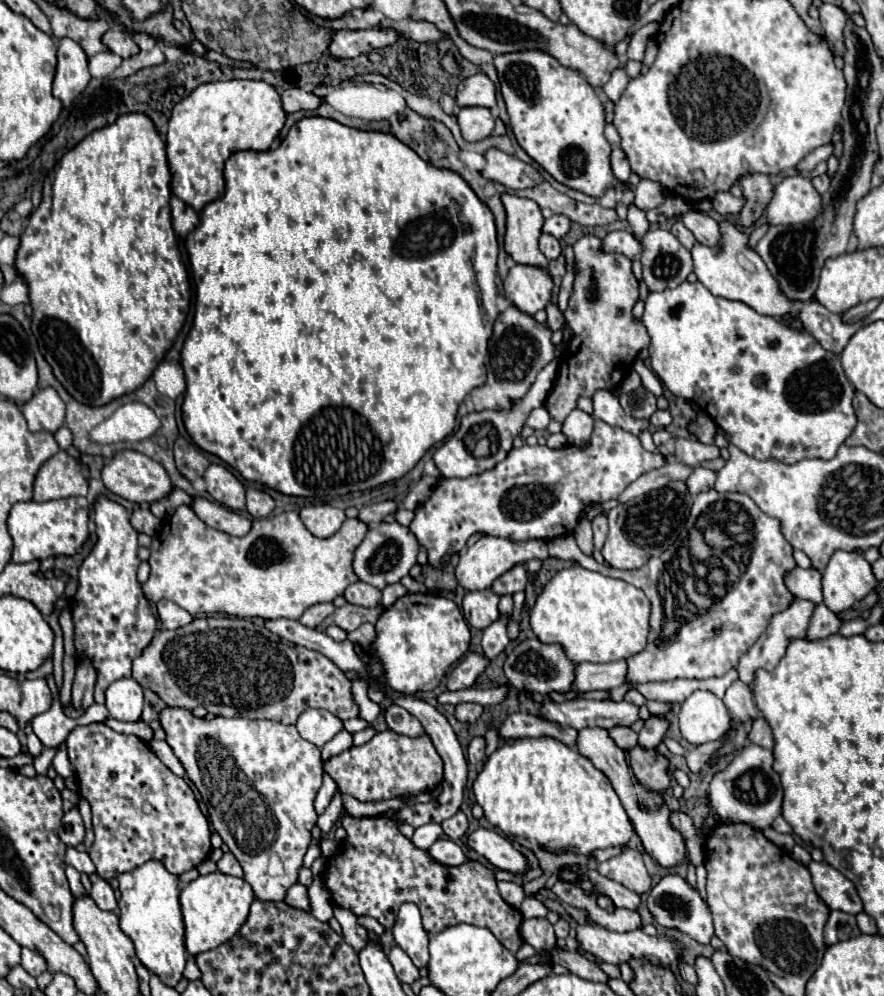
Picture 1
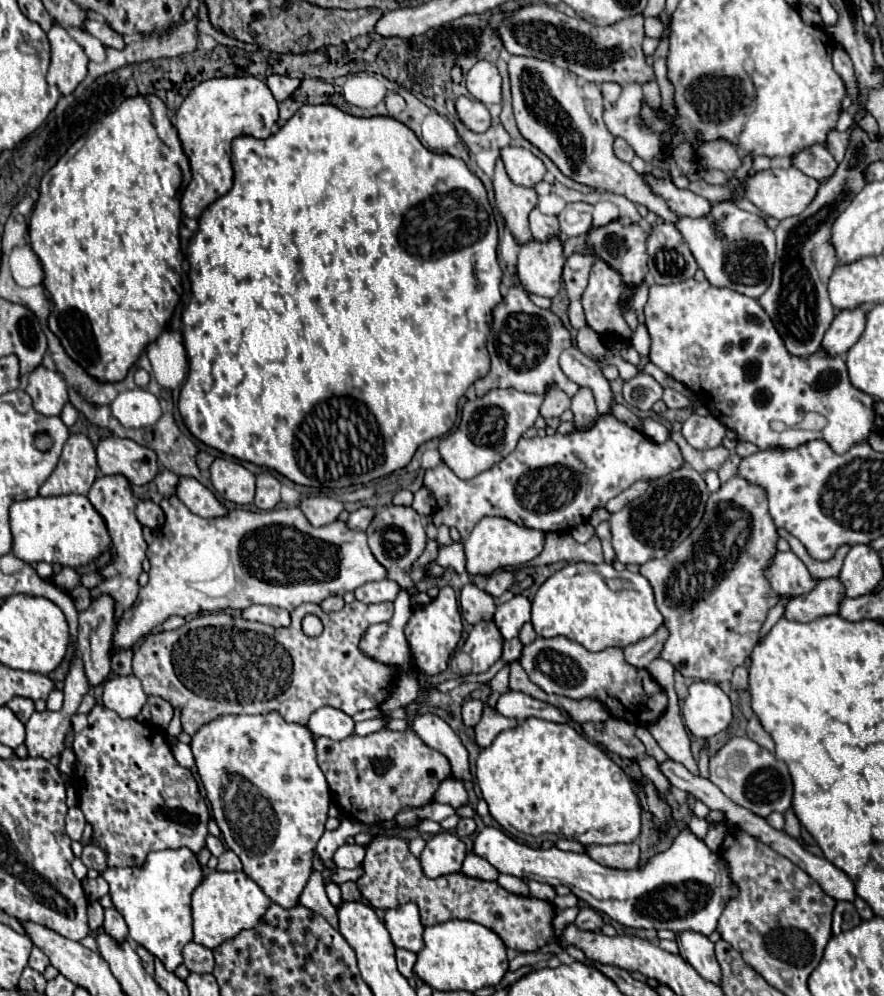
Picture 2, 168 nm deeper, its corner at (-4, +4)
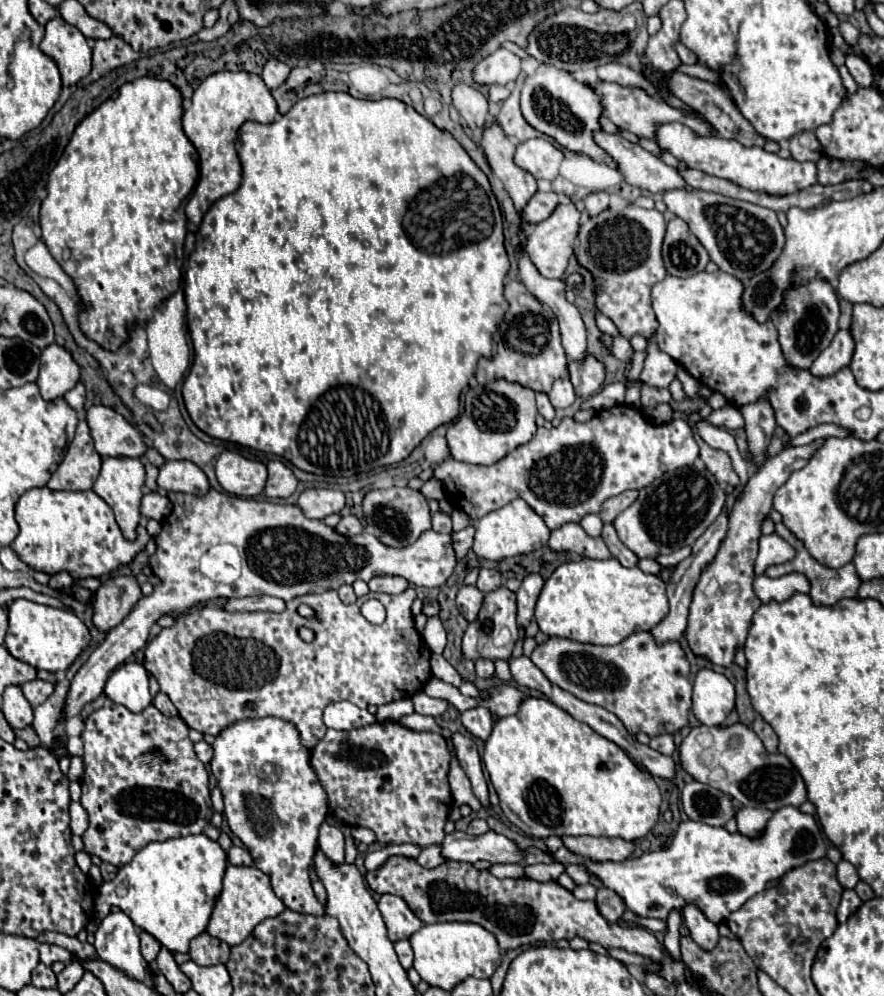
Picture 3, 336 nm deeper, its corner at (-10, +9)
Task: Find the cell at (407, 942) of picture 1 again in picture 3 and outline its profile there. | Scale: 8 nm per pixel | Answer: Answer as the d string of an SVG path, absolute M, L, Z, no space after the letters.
M383 895L379 899L379 909L391 941L411 939L411 935L417 933L423 925L421 919L407 907L407 903L395 895Z

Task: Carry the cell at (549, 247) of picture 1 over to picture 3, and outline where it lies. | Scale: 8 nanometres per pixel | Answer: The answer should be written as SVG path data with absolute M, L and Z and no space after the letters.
M537 191L531 201L527 203L527 207L523 209L523 219L531 225L537 225L541 223L543 219L547 219L555 207L559 205L559 195L549 191L549 193L543 193L543 191Z

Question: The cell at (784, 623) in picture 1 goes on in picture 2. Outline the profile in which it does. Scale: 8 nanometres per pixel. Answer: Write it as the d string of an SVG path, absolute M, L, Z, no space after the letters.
M837 578L819 580L809 594L795 596L785 610L785 618L795 622L811 622L819 616L837 614L839 604L845 598L845 588Z

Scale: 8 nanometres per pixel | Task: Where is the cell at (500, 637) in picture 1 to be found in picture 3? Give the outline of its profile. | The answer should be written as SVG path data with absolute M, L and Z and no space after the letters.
M529 575L523 579L517 595L517 625L519 627L529 627L529 623L535 619L535 603L541 593L543 579L541 575Z

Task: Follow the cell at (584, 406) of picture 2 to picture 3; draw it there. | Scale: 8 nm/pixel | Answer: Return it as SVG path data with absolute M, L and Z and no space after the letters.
M591 355L583 363L569 361L569 373L571 373L571 383L575 387L575 393L581 399L587 399L595 391L599 391L605 379L603 365Z

